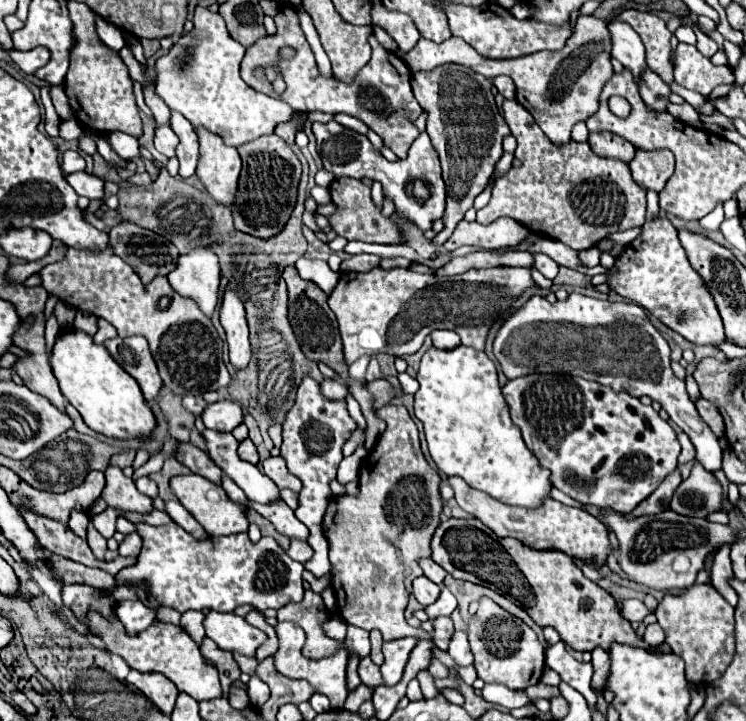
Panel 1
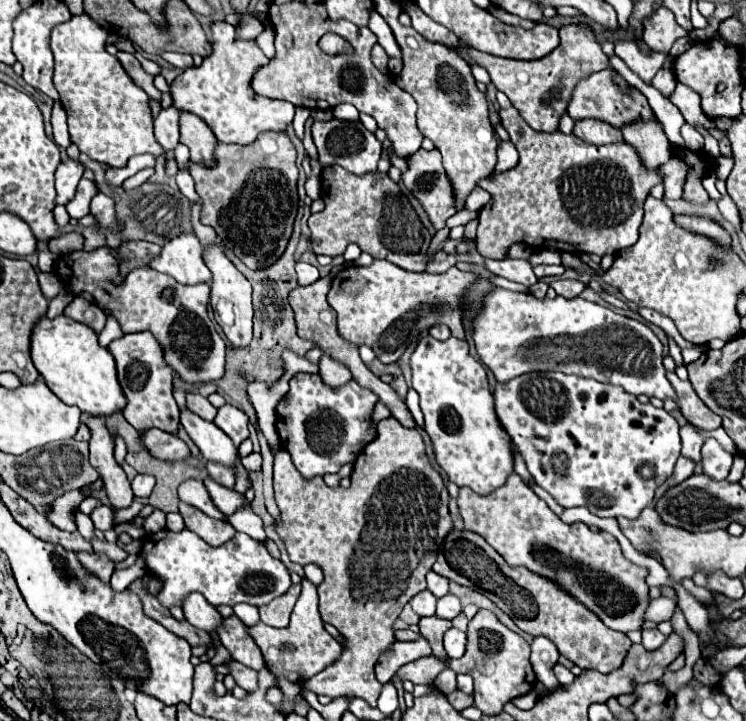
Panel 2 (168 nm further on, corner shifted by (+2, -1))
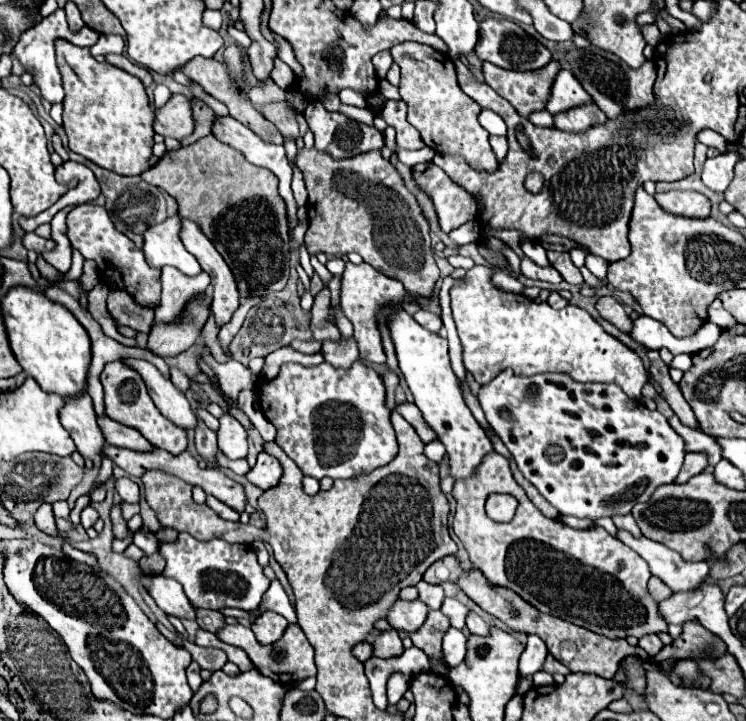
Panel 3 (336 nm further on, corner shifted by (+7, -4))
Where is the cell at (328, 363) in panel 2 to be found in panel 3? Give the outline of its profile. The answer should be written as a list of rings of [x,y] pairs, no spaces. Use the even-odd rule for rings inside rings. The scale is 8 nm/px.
[[[354,338],[350,342],[344,342],[344,340],[324,342],[322,354],[324,354],[324,362],[332,364],[334,368],[350,368],[360,358]]]

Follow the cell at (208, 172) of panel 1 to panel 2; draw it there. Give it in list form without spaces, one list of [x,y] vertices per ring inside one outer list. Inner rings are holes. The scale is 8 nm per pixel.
[[[183,111],[179,115],[179,133],[181,133],[179,141],[189,147],[191,159],[195,163],[211,165],[215,161],[213,149],[217,145],[217,137],[213,135],[213,131],[207,127],[207,123],[201,117]]]

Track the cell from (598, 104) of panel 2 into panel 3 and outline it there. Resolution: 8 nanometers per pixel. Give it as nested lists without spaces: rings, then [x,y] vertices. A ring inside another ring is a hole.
[[[564,68],[552,86],[552,94],[548,100],[546,110],[550,114],[560,114],[584,104],[592,104],[592,96],[588,96],[588,92],[582,88],[580,80],[576,80],[576,76],[572,76],[572,72],[568,68]]]

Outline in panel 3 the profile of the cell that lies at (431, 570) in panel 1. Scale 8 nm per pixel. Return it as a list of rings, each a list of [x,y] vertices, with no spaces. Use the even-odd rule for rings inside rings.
[[[420,580],[416,584],[418,592],[420,592],[420,600],[432,608],[432,610],[438,610],[442,606],[442,600],[444,600],[444,590],[442,586],[434,586],[434,584],[426,584],[424,580]]]

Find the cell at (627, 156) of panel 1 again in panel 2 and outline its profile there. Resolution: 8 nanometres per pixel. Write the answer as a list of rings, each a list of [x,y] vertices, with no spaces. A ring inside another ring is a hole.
[[[597,119],[575,121],[573,135],[577,135],[583,141],[589,141],[593,145],[607,145],[607,143],[621,141],[621,131],[617,127],[613,127],[605,121],[597,121]]]

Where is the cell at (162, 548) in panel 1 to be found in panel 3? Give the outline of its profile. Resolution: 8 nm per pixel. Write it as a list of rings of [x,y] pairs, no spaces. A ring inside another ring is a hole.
[[[180,532],[174,542],[162,542],[158,552],[166,560],[162,574],[178,580],[196,608],[254,610],[270,586],[270,580],[264,576],[262,566],[258,564],[256,552],[246,544],[228,544],[224,540],[198,542],[188,532]]]

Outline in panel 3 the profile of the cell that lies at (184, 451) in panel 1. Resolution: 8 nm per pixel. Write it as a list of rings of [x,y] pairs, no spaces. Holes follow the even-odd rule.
[[[108,416],[98,418],[98,426],[106,438],[108,444],[112,446],[120,446],[120,448],[128,448],[128,450],[136,450],[136,452],[148,452],[148,448],[152,448],[152,444],[148,444],[148,440],[144,440],[144,436],[128,426],[122,426],[114,420],[110,420]]]

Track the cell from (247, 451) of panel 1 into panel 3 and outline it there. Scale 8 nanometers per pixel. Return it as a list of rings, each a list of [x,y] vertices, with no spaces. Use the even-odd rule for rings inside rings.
[[[266,452],[258,454],[256,466],[250,468],[250,472],[246,474],[246,478],[262,490],[268,490],[268,488],[276,486],[280,476],[282,476],[282,466],[278,464],[278,460],[274,456],[270,456]]]

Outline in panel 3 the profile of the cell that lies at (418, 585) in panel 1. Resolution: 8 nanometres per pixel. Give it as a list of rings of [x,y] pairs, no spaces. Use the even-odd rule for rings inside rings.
[[[396,600],[394,608],[388,614],[388,622],[396,630],[414,632],[424,624],[426,614],[428,614],[428,606],[422,600],[414,600],[414,602]]]

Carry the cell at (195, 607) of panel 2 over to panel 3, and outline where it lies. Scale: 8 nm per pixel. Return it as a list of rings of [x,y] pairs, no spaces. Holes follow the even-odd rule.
[[[142,574],[140,582],[144,584],[144,588],[148,588],[150,596],[166,614],[176,616],[180,620],[196,620],[196,608],[190,604],[188,596],[184,596],[184,588],[180,588],[176,580],[164,578],[162,574]]]

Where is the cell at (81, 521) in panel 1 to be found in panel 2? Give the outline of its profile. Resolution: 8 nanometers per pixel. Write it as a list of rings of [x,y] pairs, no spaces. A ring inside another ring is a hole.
[[[69,491],[61,497],[57,497],[53,501],[53,507],[45,513],[45,517],[61,531],[77,531],[75,527],[75,511],[79,507],[79,503],[85,499],[87,495],[83,491]]]

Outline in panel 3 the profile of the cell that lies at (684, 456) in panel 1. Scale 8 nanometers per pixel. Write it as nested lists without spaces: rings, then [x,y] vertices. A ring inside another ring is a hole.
[[[672,416],[668,422],[676,430],[676,434],[680,434],[684,438],[684,450],[686,452],[704,452],[708,456],[708,468],[706,468],[708,472],[720,462],[722,446],[716,442],[714,436],[684,426],[676,416]]]

